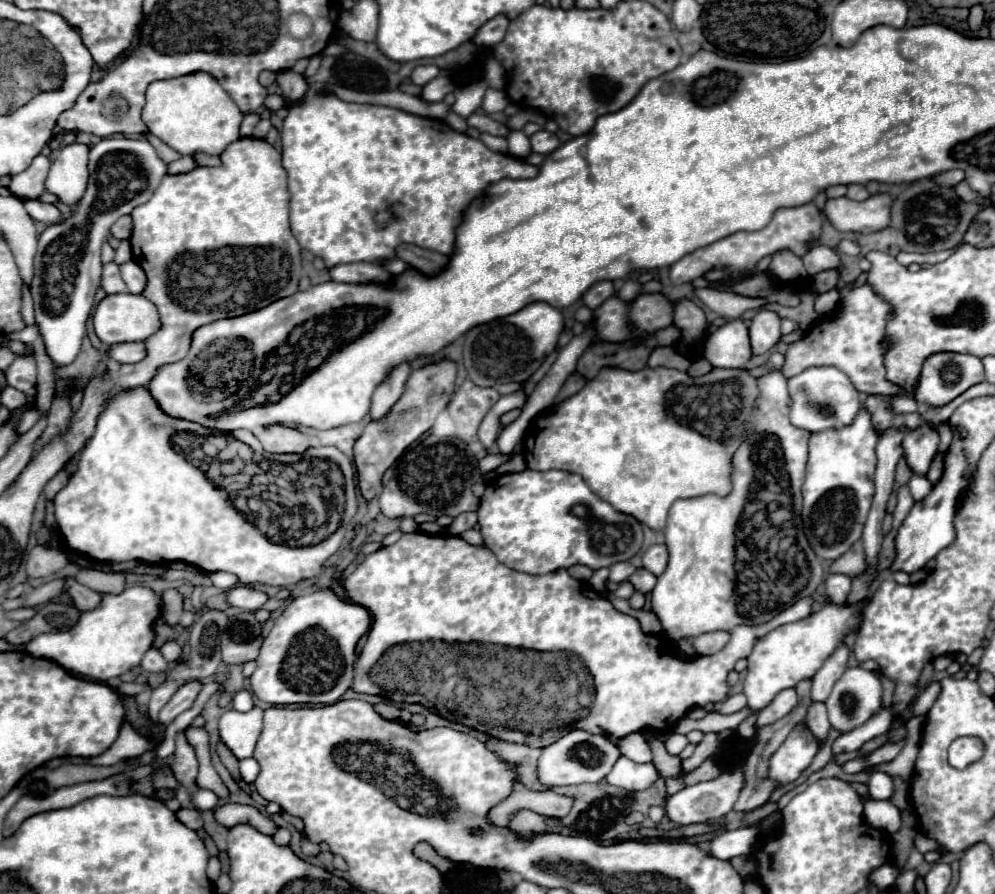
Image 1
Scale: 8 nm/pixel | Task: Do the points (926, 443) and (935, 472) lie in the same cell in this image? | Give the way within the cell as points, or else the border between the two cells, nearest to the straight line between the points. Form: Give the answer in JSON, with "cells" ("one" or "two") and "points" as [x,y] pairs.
{"cells":"two","points":[[927,477],[927,472],[931,467],[931,462],[933,461],[933,458],[938,454],[938,452]]}

